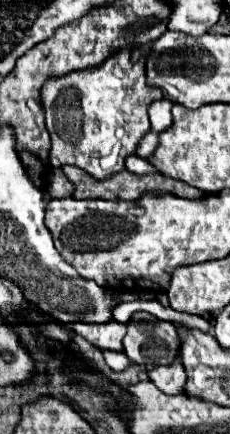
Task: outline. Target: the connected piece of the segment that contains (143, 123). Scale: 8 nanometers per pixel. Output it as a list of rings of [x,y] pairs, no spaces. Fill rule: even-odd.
[[[134,46],[120,48],[116,50],[116,54],[112,54],[112,58],[106,58],[106,62],[102,62],[100,66],[72,72],[60,78],[48,78],[48,82],[44,82],[40,90],[40,98],[42,98],[42,108],[46,114],[46,128],[50,132],[50,142],[52,142],[50,156],[48,156],[52,166],[60,168],[64,164],[72,164],[100,180],[110,176],[112,172],[124,170],[124,158],[128,154],[134,154],[140,138],[150,128],[150,120],[146,112],[148,106],[154,100],[164,98],[162,90],[156,90],[146,84],[146,56],[148,54],[142,54],[136,62],[132,62],[132,50]],[[112,152],[116,154],[116,164],[108,160]]]

